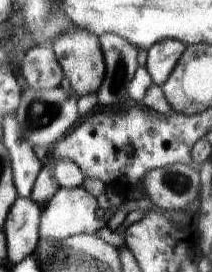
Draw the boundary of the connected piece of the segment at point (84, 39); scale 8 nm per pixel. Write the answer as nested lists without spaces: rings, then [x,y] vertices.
[[[72,25],[54,41],[52,49],[78,97],[94,95],[102,87],[106,61],[96,35],[84,31],[82,25]]]

